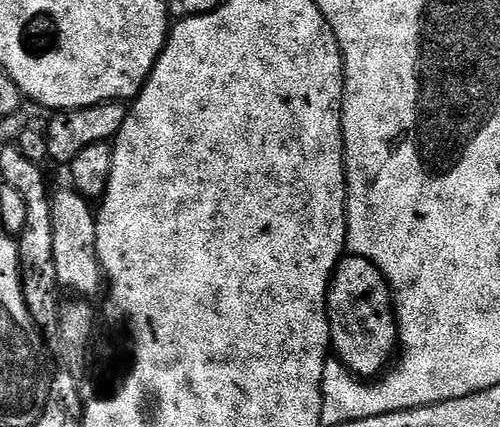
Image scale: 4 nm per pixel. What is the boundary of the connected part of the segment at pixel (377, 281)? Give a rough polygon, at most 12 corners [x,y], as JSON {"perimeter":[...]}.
{"perimeter":[[340,258],[328,284],[335,356],[376,379],[400,329],[374,263]]}

